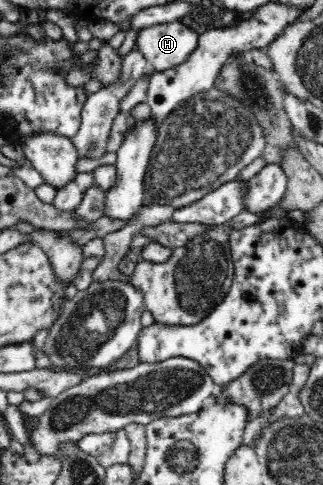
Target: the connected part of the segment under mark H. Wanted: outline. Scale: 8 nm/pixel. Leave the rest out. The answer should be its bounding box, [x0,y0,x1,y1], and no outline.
[135,21,198,72]

